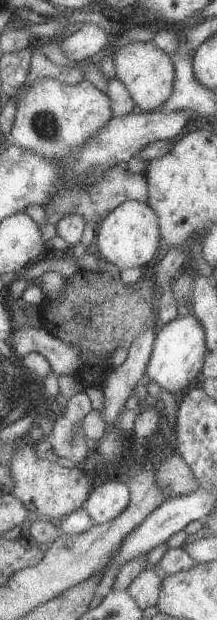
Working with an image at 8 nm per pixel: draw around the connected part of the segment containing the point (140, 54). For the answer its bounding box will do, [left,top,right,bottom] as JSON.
[110,41,174,112]

